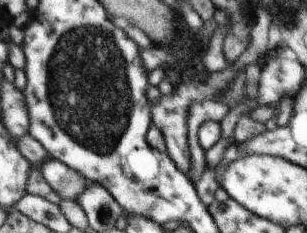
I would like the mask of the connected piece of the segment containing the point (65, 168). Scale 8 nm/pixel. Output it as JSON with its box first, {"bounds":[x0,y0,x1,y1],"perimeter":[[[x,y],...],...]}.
{"bounds":[40,158,88,202],"perimeter":[[[55,158],[40,165],[40,171],[46,175],[52,187],[62,195],[62,199],[78,202],[80,195],[88,187],[86,175],[82,175],[79,171],[72,169],[70,165]]]}

